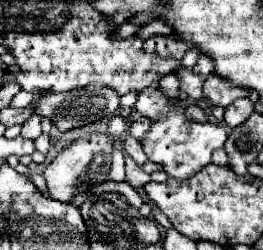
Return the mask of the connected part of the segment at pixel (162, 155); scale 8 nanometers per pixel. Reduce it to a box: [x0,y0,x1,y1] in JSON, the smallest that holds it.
[134,84,228,178]

